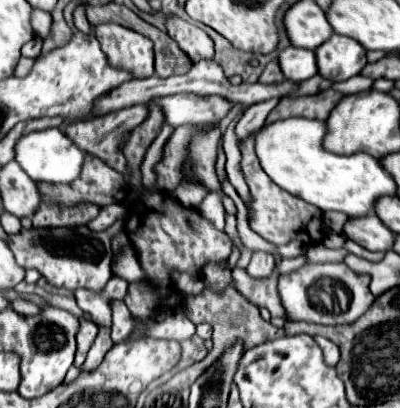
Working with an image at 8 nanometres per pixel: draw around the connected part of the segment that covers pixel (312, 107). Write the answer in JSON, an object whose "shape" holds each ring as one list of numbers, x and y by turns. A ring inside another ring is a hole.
{"shape":[[333,89,318,92,314,96,282,98,280,104,268,114,266,124,274,124,278,120,286,120,286,118,292,118,292,116,314,118,314,120,322,120,324,122,341,98,342,94]]}

